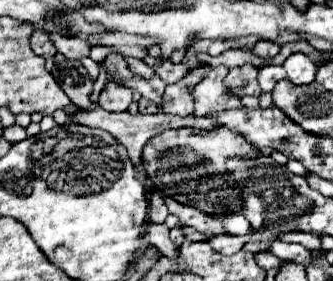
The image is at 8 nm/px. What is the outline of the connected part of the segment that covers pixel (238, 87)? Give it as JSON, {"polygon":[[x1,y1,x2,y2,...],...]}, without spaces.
{"polygon":[[251,64,231,68,224,79,224,84,239,99,245,95,255,97,261,95,261,89,257,83,257,67]]}

